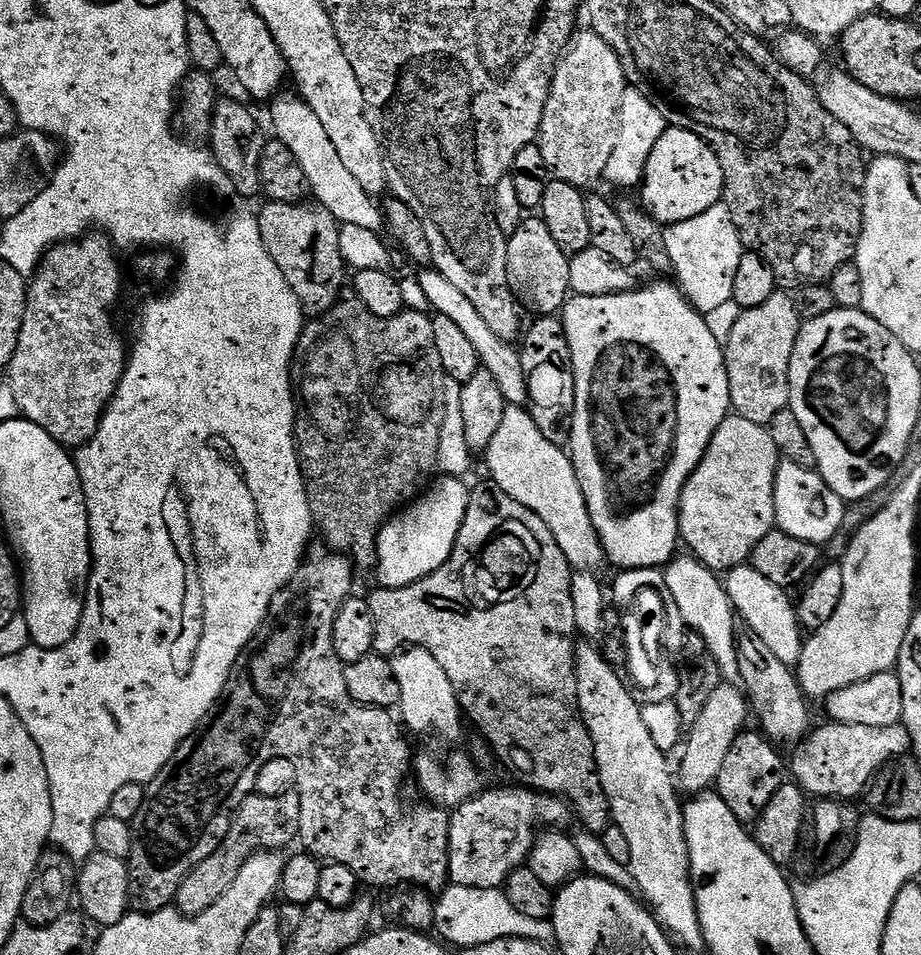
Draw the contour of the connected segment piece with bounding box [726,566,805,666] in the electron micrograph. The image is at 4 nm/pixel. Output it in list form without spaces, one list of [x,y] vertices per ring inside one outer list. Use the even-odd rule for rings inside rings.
[[[741,566],[732,569],[726,576],[726,589],[731,600],[732,607],[735,609],[735,615],[762,642],[766,642],[766,647],[778,658],[778,662],[789,666],[799,665],[800,655],[804,649],[805,637],[802,635],[800,619],[796,616],[794,600],[792,600],[785,589],[774,586],[770,578],[762,578],[758,570],[751,566]]]

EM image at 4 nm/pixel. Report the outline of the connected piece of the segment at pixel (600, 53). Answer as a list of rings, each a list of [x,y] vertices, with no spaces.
[[[577,31],[566,55],[557,63],[538,137],[542,158],[555,179],[570,182],[575,188],[584,190],[587,189],[587,184],[594,183],[596,179],[599,181],[603,177],[606,162],[610,162],[610,154],[614,154],[614,146],[618,142],[620,107],[624,91],[628,87],[630,85],[627,76],[624,75],[624,67],[613,48],[606,46],[606,42],[602,42],[602,38],[598,38],[594,31]]]

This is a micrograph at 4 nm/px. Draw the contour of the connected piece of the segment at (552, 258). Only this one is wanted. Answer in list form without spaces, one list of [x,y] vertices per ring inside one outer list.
[[[526,218],[514,230],[514,234],[508,237],[508,249],[506,250],[506,270],[508,271],[508,285],[512,288],[512,293],[518,297],[519,303],[525,309],[528,308],[537,317],[556,316],[563,309],[570,296],[570,266],[568,265],[570,257],[562,254],[558,250],[558,242],[550,238],[550,230],[546,226],[543,218]]]

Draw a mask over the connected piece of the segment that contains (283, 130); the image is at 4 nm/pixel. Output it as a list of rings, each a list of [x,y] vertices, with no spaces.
[[[299,95],[283,96],[273,99],[270,104],[272,128],[276,131],[273,133],[275,139],[285,144],[290,154],[294,154],[298,166],[302,166],[302,174],[315,203],[330,210],[340,224],[366,226],[366,230],[380,232],[386,224],[381,205],[366,190],[362,190],[362,186],[358,186],[358,178],[346,170],[342,158],[338,158],[338,150],[334,150],[334,142],[330,142],[330,134],[326,134],[322,122],[318,122],[318,114],[314,114],[314,110],[310,110],[310,106]]]

